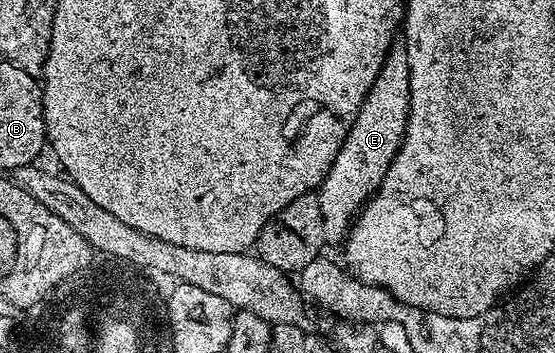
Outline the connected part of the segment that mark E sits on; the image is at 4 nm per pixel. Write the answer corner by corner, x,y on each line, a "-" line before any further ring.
396,40
391,43
389,52
381,64
381,70
377,72
377,80
369,88
357,116
353,120
353,128
345,136
329,172
325,172
325,180
321,180
317,191
317,208
321,208
321,232
324,243
342,243
347,237
347,231
351,229
351,223
355,221
364,204
377,192
381,180
385,180
385,172
389,172
389,164
393,164
393,156
397,156
399,145
405,134
405,124
409,114
409,56
407,55
407,43

